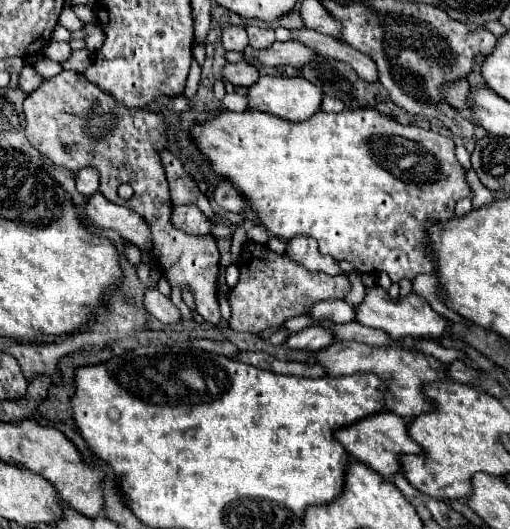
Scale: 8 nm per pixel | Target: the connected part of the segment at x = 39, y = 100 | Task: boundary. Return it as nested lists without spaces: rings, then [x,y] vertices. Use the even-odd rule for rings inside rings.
[[[61,71],[53,79],[43,81],[35,91],[31,91],[23,101],[25,113],[25,135],[29,143],[55,165],[77,171],[83,167],[95,167],[101,177],[101,193],[123,207],[133,209],[145,219],[153,235],[151,255],[155,259],[157,271],[171,285],[171,301],[179,309],[181,319],[191,319],[191,309],[183,301],[183,289],[193,293],[195,311],[211,325],[221,319],[217,301],[217,273],[219,273],[219,251],[213,237],[187,235],[171,225],[171,201],[165,171],[161,167],[157,151],[165,147],[165,123],[159,113],[145,109],[129,109],[119,101],[113,101],[109,93],[101,87],[89,83],[81,73]],[[89,117],[111,117],[111,125],[101,137],[93,137],[87,129]],[[129,183],[133,187],[133,197],[129,201],[117,195],[117,187]]]

